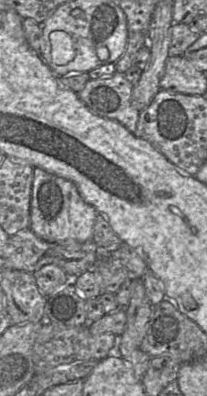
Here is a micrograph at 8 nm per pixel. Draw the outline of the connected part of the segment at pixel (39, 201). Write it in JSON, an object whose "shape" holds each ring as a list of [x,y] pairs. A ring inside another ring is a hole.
{"shape":[[[34,168],[30,202],[30,229],[48,242],[74,240],[86,242],[93,239],[93,227],[98,212],[80,196],[69,180]]]}

